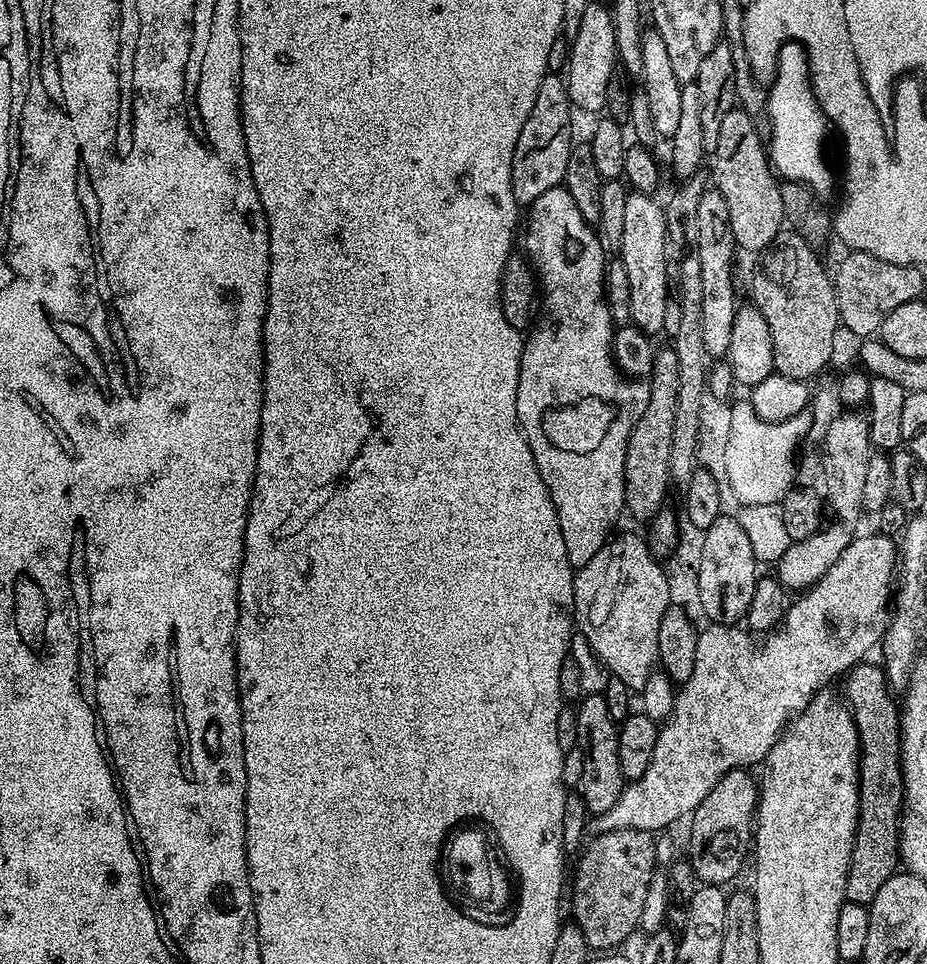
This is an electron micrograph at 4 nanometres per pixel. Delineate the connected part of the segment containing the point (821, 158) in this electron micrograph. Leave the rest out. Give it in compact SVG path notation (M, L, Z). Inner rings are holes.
M796 40L785 41L779 48L775 74L768 86L767 113L772 132L769 161L776 174L785 181L804 183L817 196L830 193L834 174L826 152L828 124L813 92L808 52Z

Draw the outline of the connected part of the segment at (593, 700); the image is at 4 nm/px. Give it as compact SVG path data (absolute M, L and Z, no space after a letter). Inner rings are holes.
M603 694L585 695L583 699L580 709L576 712L576 739L574 739L585 755L578 795L584 799L584 805L592 816L601 816L606 814L606 810L613 808L614 802L618 802L618 794L622 794L626 783L622 766L618 762L620 730L617 720L610 718L610 710L606 710L606 698Z

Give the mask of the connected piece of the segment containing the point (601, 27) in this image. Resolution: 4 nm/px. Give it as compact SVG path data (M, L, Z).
M600 2L586 6L578 38L571 44L569 52L572 53L568 56L568 72L566 71L568 97L579 111L581 108L584 112L603 113L608 103L610 78L618 68L614 22L607 7L603 8Z

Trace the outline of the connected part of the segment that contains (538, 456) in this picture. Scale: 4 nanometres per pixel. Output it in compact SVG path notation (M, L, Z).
M562 186L546 190L546 194L542 194L542 198L535 200L527 209L526 220L527 216L528 233L524 236L524 244L528 247L528 252L526 251L527 259L538 277L538 288L542 293L542 315L535 327L527 333L524 341L522 366L518 378L518 402L516 403L518 406L518 422L520 423L520 431L524 433L526 442L534 454L538 474L542 474L542 482L546 482L546 490L556 507L558 526L562 526L562 542L566 542L566 558L575 570L586 566L586 562L590 562L590 558L594 558L594 554L598 554L598 550L602 550L602 546L608 543L613 535L614 529L612 527L615 526L616 519L619 518L620 512L622 516L625 511L624 467L626 466L626 450L630 442L630 434L634 430L638 418L642 418L642 414L646 414L646 406L650 402L650 386L647 379L625 376L617 368L616 359L612 357L614 325L612 315L608 309L606 295L606 269L610 260L606 255L603 239L598 235L597 229L588 224L586 218L582 218L582 210L578 210L578 206L574 206L574 198L570 198L570 194Z

